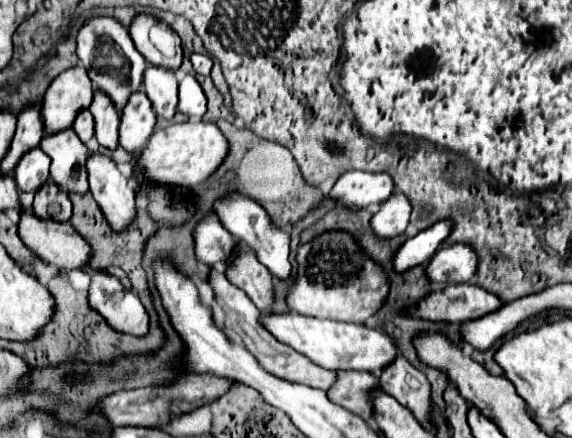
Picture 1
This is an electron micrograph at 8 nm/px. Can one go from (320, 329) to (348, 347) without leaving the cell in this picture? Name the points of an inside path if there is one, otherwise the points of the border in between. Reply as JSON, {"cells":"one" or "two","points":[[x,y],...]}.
{"cells":"one","points":[[339,342]]}

